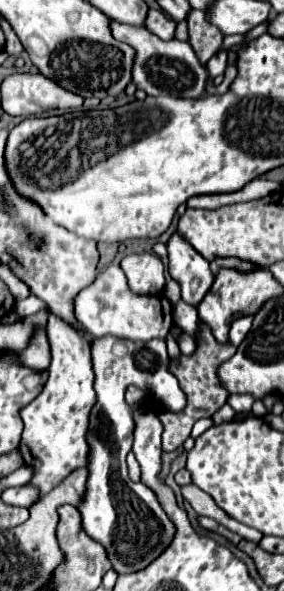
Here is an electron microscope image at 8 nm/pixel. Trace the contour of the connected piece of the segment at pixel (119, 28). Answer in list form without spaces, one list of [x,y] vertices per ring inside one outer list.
[[[110,21],[110,29],[114,39],[128,43],[136,51],[132,83],[138,89],[146,91],[148,95],[172,95],[184,99],[198,99],[200,95],[204,95],[208,71],[200,65],[198,57],[194,55],[192,47],[186,45],[186,41],[178,41],[178,39],[162,41],[156,35],[152,35],[146,27],[138,29],[132,25],[122,25],[118,21]]]

